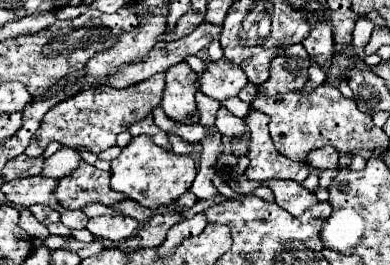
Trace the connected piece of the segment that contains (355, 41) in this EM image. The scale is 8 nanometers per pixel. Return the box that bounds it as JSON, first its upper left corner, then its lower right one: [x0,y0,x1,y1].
[352,17,374,49]

